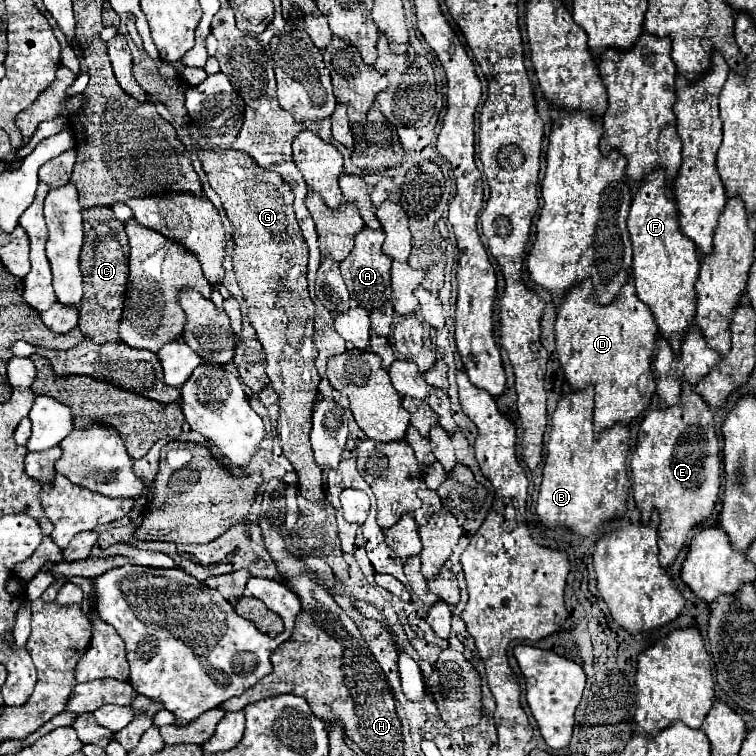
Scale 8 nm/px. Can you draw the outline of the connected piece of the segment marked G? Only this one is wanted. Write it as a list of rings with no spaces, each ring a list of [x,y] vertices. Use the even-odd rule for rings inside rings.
[[[229,149],[227,153],[211,153],[201,151],[199,159],[203,163],[203,169],[207,173],[209,185],[219,193],[221,203],[225,207],[225,213],[229,221],[233,223],[233,239],[235,239],[235,253],[233,253],[233,265],[235,275],[239,281],[239,287],[243,289],[245,301],[247,301],[247,315],[251,325],[257,331],[257,339],[263,345],[267,353],[267,375],[271,381],[271,387],[279,395],[279,417],[277,417],[277,437],[281,443],[281,449],[285,457],[291,461],[299,475],[299,491],[309,499],[317,501],[323,497],[323,471],[319,465],[315,465],[313,449],[309,441],[311,433],[311,413],[313,403],[317,401],[317,385],[319,385],[319,373],[315,367],[317,349],[313,343],[313,315],[315,305],[307,291],[307,245],[301,235],[299,223],[293,213],[293,191],[285,187],[285,181],[277,177],[275,173],[269,173],[261,169],[247,153]]]

